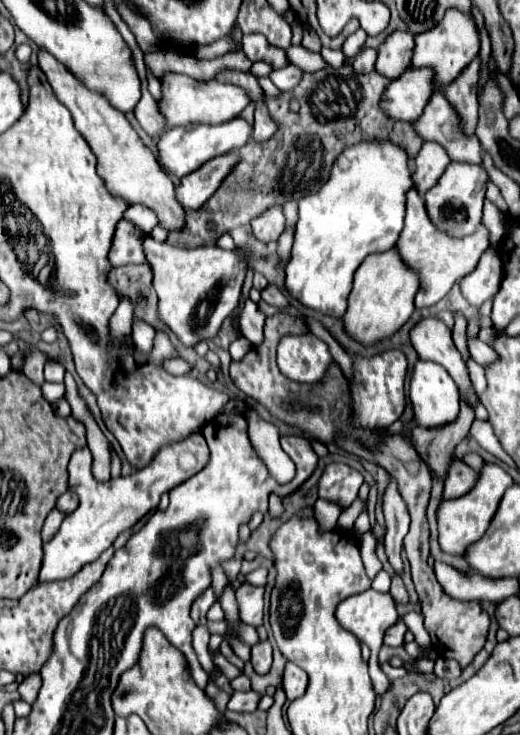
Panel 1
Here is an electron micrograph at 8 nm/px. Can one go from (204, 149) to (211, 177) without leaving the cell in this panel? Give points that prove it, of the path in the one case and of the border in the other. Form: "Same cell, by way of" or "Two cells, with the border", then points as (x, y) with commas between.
Two cells, with the border (181, 179), (181, 177), (185, 177), (185, 175), (199, 169), (201, 165), (210, 161), (213, 157), (230, 153), (232, 150), (236, 151)

